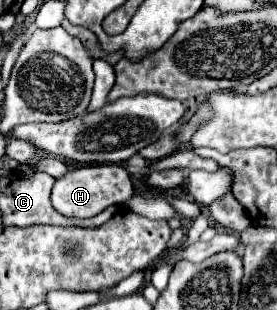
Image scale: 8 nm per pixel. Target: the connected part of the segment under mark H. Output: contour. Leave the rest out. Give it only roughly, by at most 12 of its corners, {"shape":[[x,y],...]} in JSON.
{"shape":[[82,165],[56,179],[52,205],[94,217],[134,195],[122,165]]}

